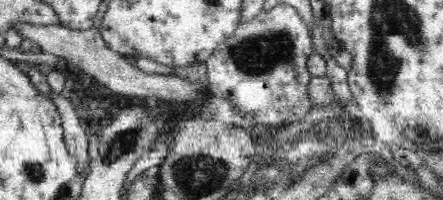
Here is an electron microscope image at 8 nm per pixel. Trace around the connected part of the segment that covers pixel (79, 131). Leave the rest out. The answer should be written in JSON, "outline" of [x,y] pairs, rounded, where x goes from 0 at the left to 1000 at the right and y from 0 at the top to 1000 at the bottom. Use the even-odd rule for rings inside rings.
{"outline":[[[117,460],[117,505],[131,540],[140,590],[147,730],[156,775],[172,800],[176,885],[185,885],[185,865],[203,825],[199,655],[185,635],[185,605],[176,585],[167,525],[149,485]]]}

